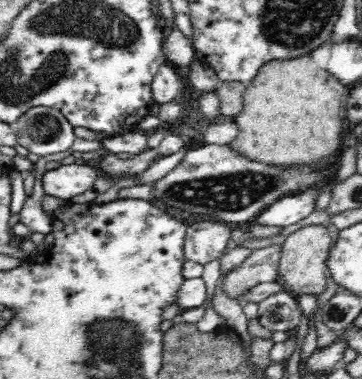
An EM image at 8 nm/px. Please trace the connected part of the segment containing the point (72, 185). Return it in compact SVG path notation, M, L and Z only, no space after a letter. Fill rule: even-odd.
M71 162L45 170L41 182L45 195L68 201L69 198L90 190L99 174L96 167Z

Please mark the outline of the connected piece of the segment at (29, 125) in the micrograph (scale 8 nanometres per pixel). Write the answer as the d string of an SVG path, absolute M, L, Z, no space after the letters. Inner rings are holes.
M34 106L16 122L10 123L17 144L32 154L48 156L64 152L74 142L74 126L59 111L45 106Z

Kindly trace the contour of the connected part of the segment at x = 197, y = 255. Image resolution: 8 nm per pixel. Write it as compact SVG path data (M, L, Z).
M191 220L187 223L187 235L184 238L184 257L202 266L220 260L230 250L228 244L233 230L228 224L214 220Z

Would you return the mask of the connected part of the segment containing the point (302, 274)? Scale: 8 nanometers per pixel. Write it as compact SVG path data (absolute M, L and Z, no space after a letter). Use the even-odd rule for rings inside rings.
M308 224L292 232L279 248L278 281L291 294L318 296L328 288L325 260L332 246L332 236L324 224Z

